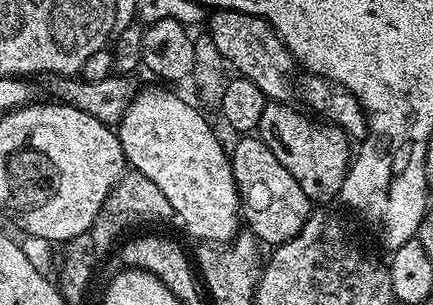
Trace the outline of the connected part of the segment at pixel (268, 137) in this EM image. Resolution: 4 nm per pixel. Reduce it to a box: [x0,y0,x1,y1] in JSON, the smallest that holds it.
[258,103,350,203]

